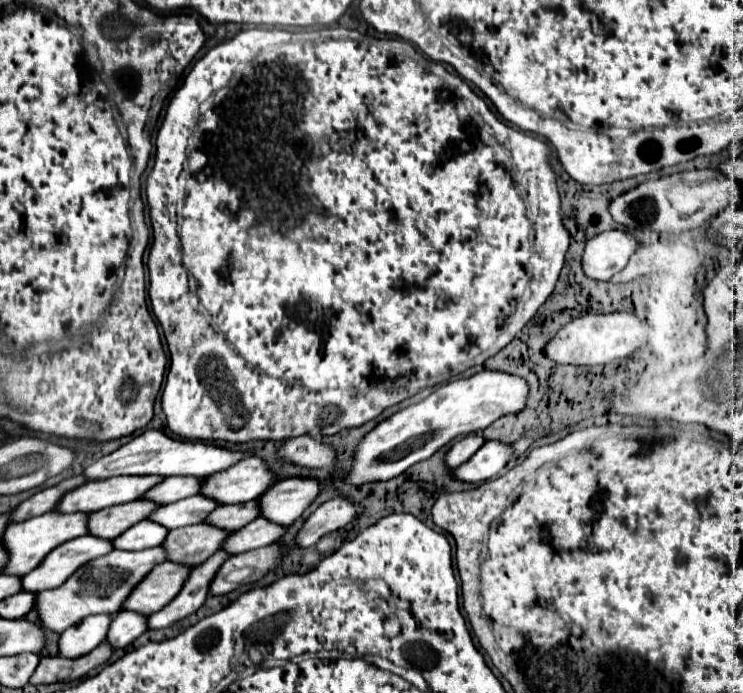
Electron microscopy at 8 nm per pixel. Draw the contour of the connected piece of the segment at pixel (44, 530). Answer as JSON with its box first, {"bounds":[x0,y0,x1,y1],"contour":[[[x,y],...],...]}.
{"bounds":[3,510,89,576],"contour":[[[51,510],[47,514],[41,514],[41,516],[35,516],[35,518],[29,518],[25,522],[17,522],[17,524],[9,524],[9,528],[5,530],[5,536],[3,536],[3,544],[11,556],[7,568],[3,570],[5,574],[17,574],[17,576],[23,576],[31,570],[35,570],[35,566],[39,566],[43,562],[43,556],[47,556],[47,552],[55,550],[59,544],[67,542],[67,540],[73,540],[73,538],[79,538],[79,536],[85,536],[89,534],[89,528],[87,528],[87,516],[85,512],[73,512],[73,514],[63,514],[59,510]]]}

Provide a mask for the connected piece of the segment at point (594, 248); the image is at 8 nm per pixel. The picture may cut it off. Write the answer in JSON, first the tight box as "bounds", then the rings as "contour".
{"bounds":[583,230,637,280],"contour":[[[607,230],[591,238],[583,254],[583,270],[589,278],[611,280],[613,274],[625,268],[633,252],[637,250],[637,240],[625,230]]]}

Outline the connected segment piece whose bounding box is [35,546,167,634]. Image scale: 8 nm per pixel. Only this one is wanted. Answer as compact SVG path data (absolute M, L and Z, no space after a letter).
M163 546L155 548L145 548L139 552L125 552L125 550L113 550L107 556L101 556L97 560L87 562L81 566L65 584L53 588L53 590L43 590L37 594L35 608L41 616L43 628L53 630L53 632L65 632L69 626L77 624L79 620L91 616L91 614L117 614L123 608L123 600L131 596L135 590L135 584L151 572L157 564L167 560L167 552Z

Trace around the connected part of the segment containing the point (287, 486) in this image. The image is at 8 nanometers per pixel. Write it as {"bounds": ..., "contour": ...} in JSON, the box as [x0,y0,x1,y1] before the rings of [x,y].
{"bounds":[261,476,323,524],"contour":[[[295,476],[275,482],[261,496],[261,516],[277,524],[293,524],[321,494],[323,482],[307,476]]]}

